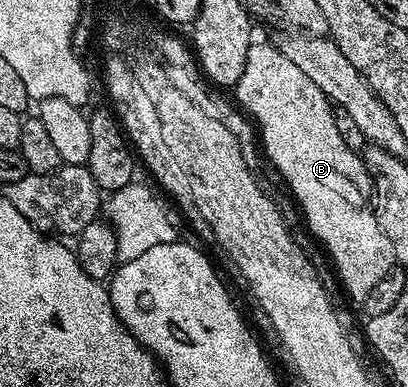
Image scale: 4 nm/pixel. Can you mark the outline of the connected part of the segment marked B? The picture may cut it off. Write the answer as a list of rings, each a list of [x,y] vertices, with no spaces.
[[[254,41],[247,49],[247,65],[243,65],[243,77],[239,77],[235,94],[249,110],[250,117],[257,119],[265,155],[273,162],[274,169],[285,178],[289,186],[288,194],[295,200],[308,234],[320,244],[324,254],[331,260],[332,270],[344,294],[363,301],[367,293],[371,293],[369,285],[376,285],[383,278],[383,273],[388,272],[383,259],[385,243],[373,216],[371,180],[365,169],[365,160],[358,152],[349,149],[339,137],[335,129],[334,108],[329,98],[319,89],[319,85],[315,85],[315,81],[311,81],[311,77],[307,77],[307,73],[303,73],[303,69],[298,69],[274,44],[272,47],[261,41]]]

